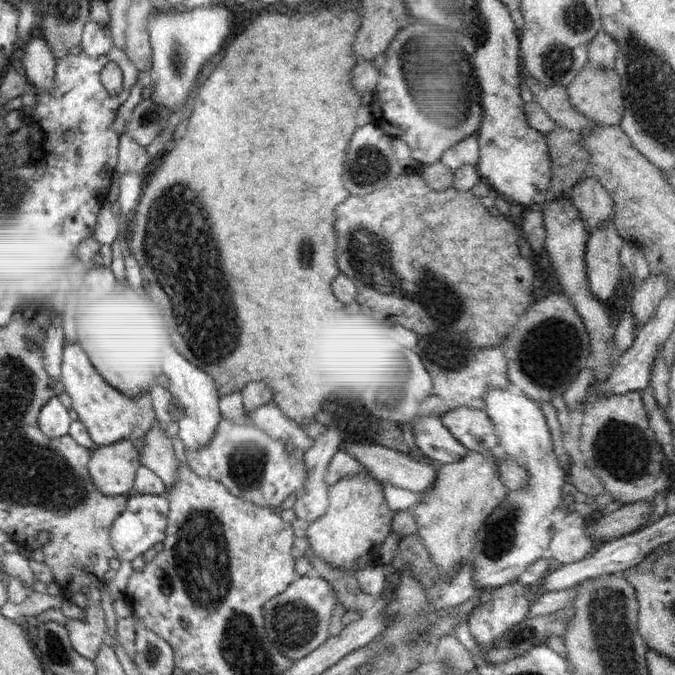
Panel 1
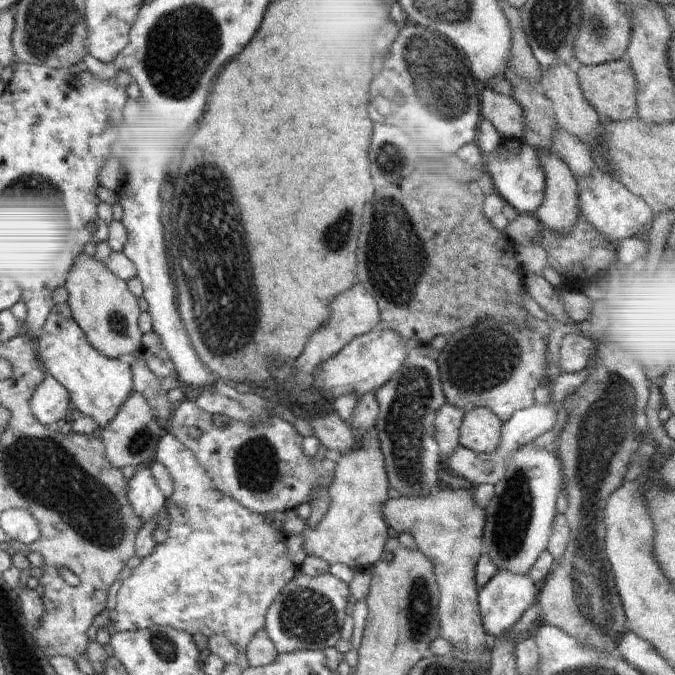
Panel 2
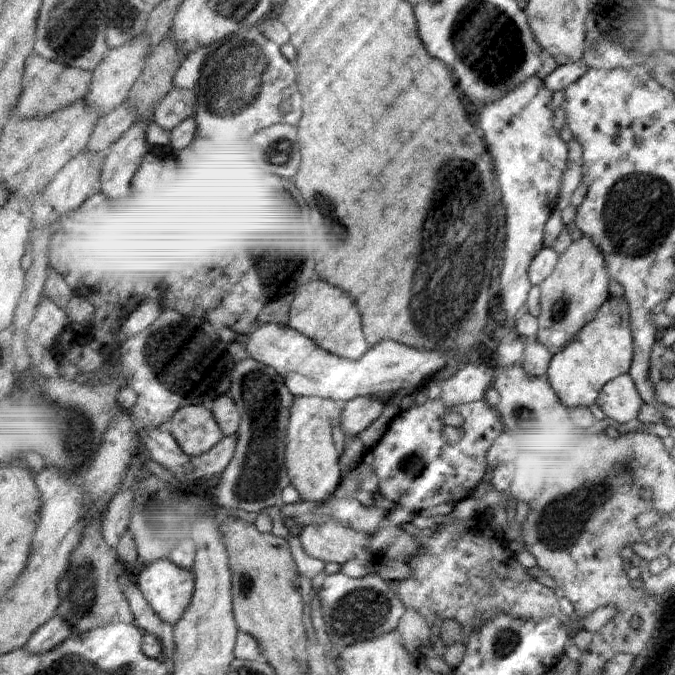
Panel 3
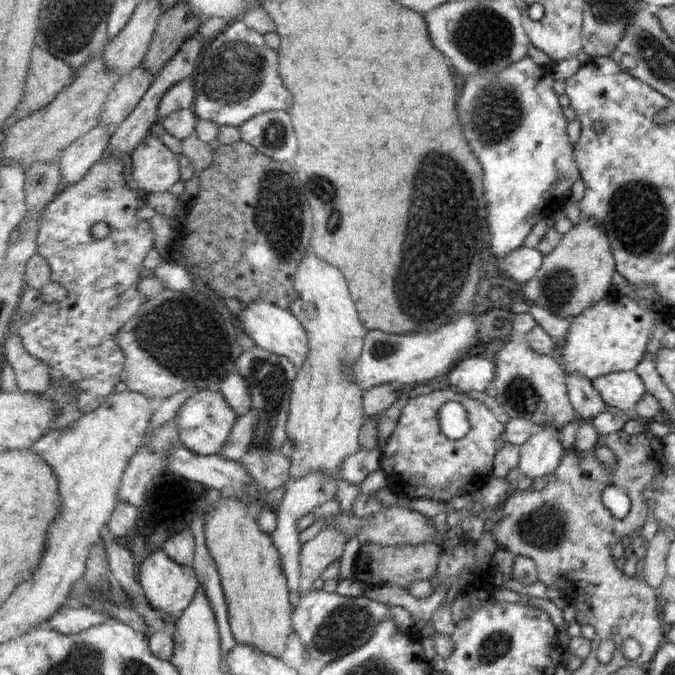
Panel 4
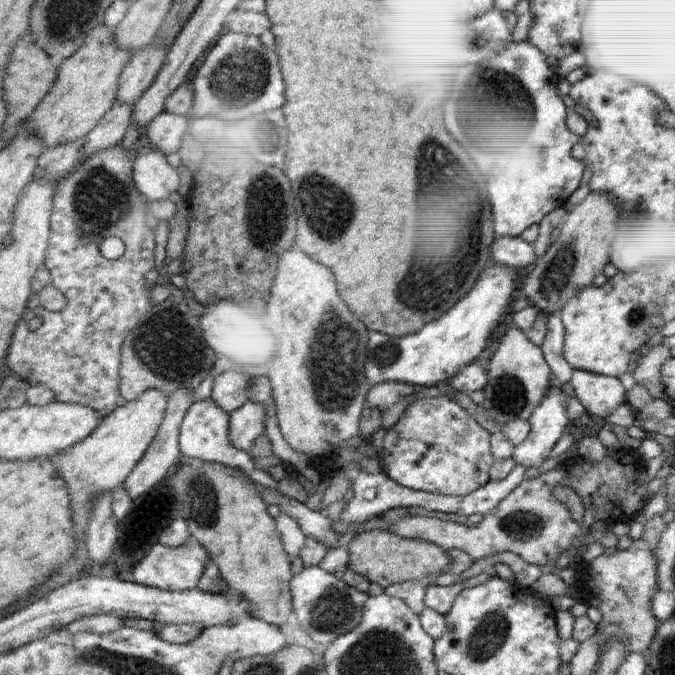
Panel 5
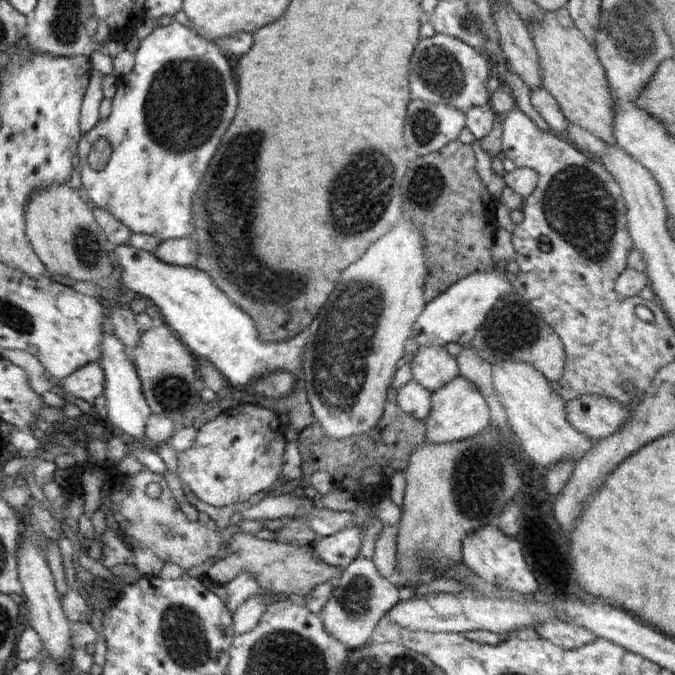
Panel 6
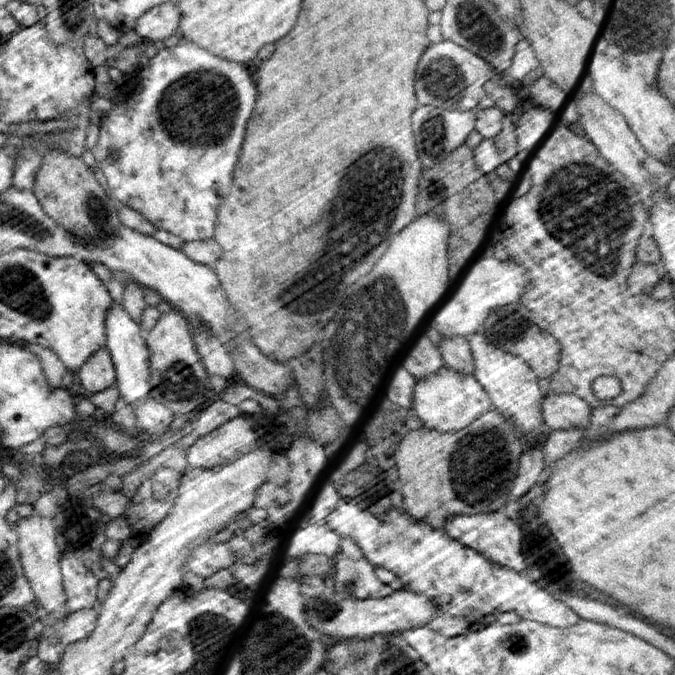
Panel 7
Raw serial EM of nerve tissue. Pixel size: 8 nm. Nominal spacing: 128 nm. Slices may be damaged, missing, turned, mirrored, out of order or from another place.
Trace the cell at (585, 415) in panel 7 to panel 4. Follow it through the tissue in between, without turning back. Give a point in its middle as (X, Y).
(11, 421)

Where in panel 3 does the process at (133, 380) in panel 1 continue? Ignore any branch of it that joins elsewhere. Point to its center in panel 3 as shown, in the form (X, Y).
(570, 297)

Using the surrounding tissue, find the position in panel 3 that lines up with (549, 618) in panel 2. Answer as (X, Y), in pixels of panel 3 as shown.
(125, 618)

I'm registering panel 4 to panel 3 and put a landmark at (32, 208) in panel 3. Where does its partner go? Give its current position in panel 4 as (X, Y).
(26, 201)

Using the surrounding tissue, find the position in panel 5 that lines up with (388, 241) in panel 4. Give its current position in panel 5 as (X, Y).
(399, 244)

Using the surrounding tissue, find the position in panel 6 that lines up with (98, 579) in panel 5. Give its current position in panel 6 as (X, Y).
(576, 591)

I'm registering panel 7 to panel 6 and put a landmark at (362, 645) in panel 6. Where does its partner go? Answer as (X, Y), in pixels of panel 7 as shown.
(349, 633)

